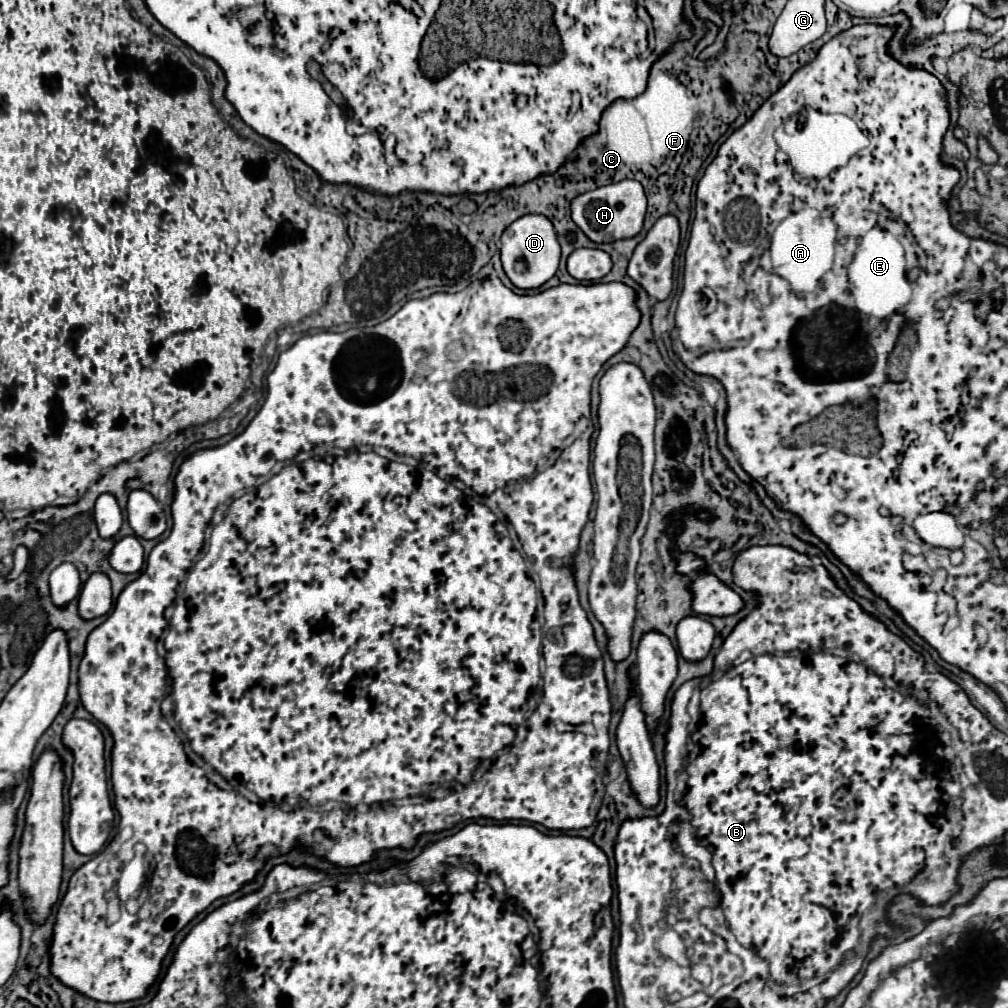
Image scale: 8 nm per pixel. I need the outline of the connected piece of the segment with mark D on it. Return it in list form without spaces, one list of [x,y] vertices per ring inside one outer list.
[[[526,214],[514,220],[514,224],[510,224],[502,232],[500,252],[502,252],[504,272],[518,288],[542,286],[546,280],[550,280],[556,274],[560,262],[560,244],[554,226],[550,224],[550,220],[546,220],[546,216],[538,216],[538,214]]]

